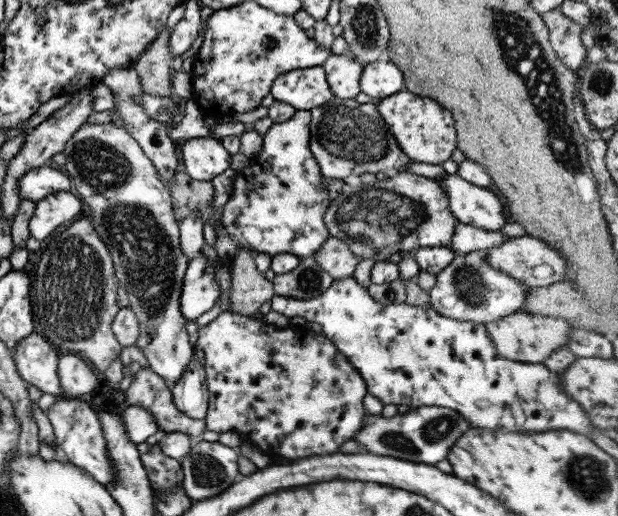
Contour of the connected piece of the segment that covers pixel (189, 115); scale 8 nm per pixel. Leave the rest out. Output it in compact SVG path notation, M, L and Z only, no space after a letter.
M189 98L186 101L186 108L183 117L177 124L167 130L167 137L173 140L187 140L189 138L209 137L213 132L208 125L201 120L203 116L198 104Z

